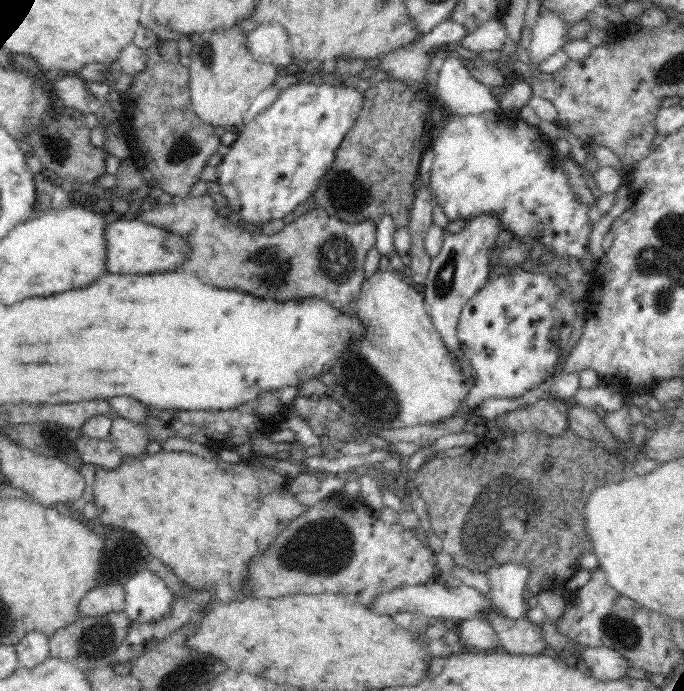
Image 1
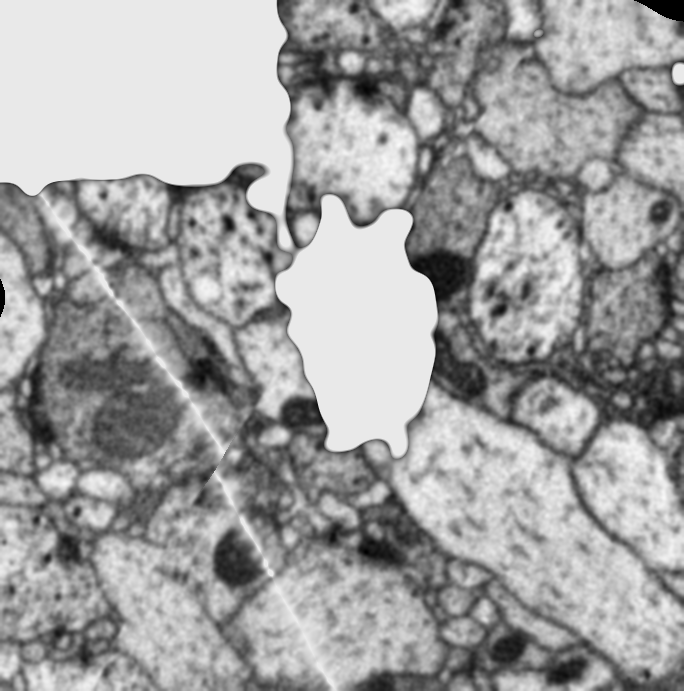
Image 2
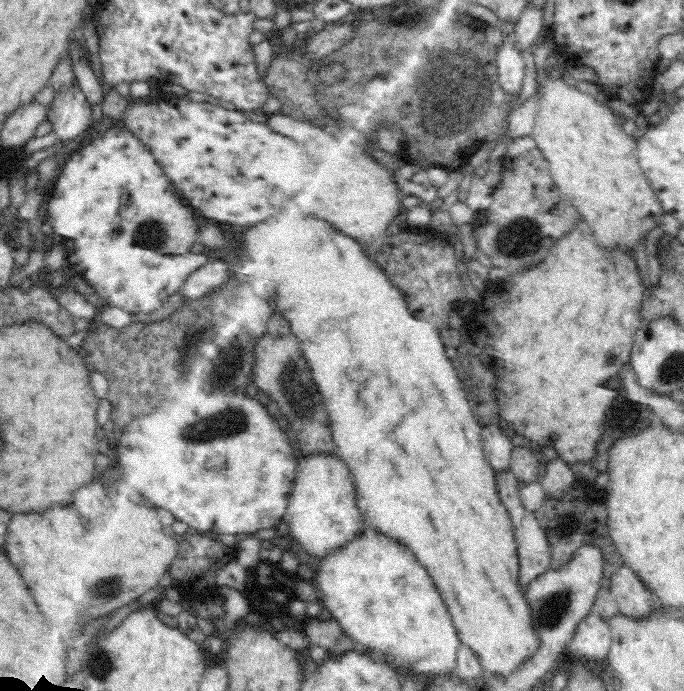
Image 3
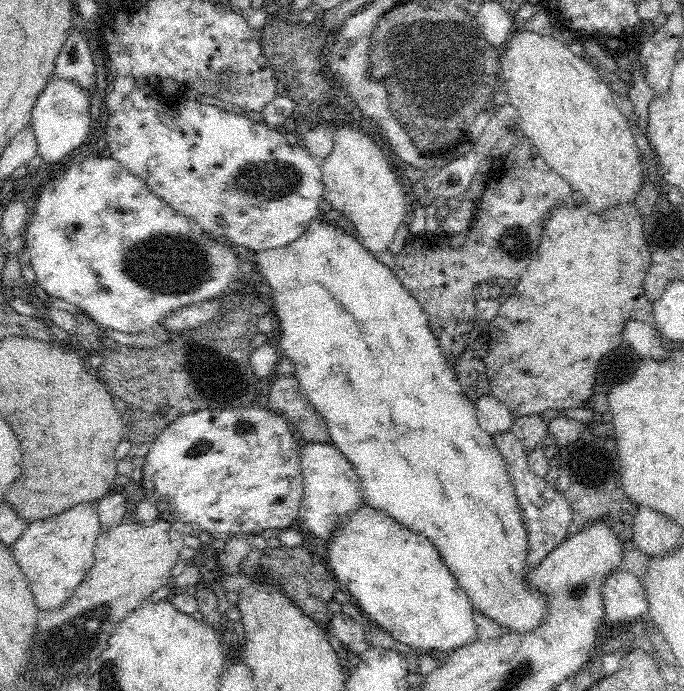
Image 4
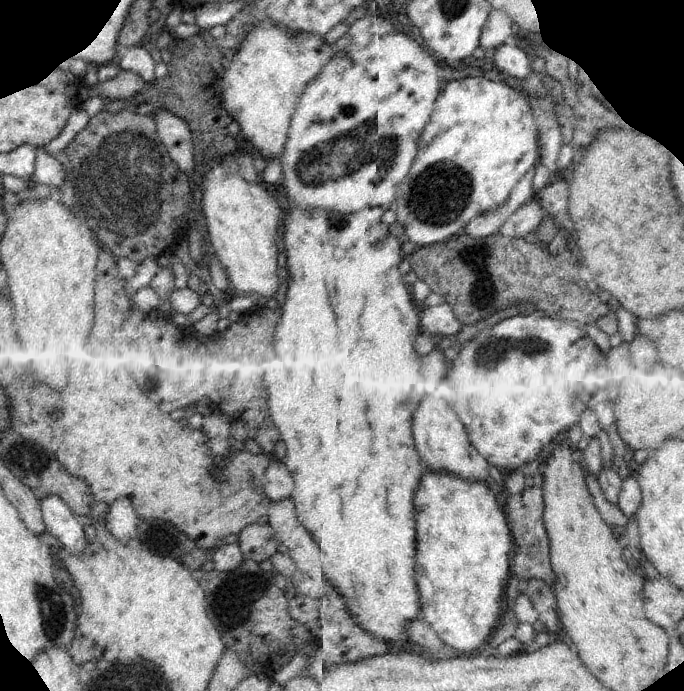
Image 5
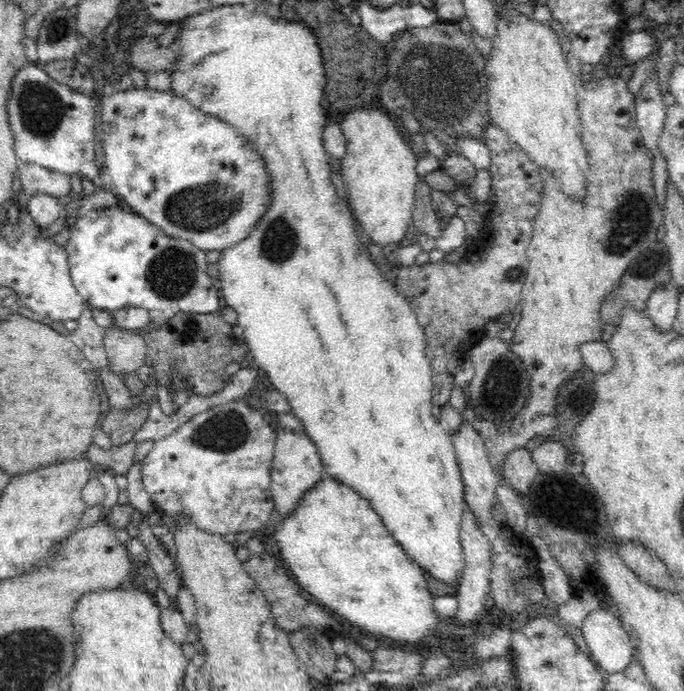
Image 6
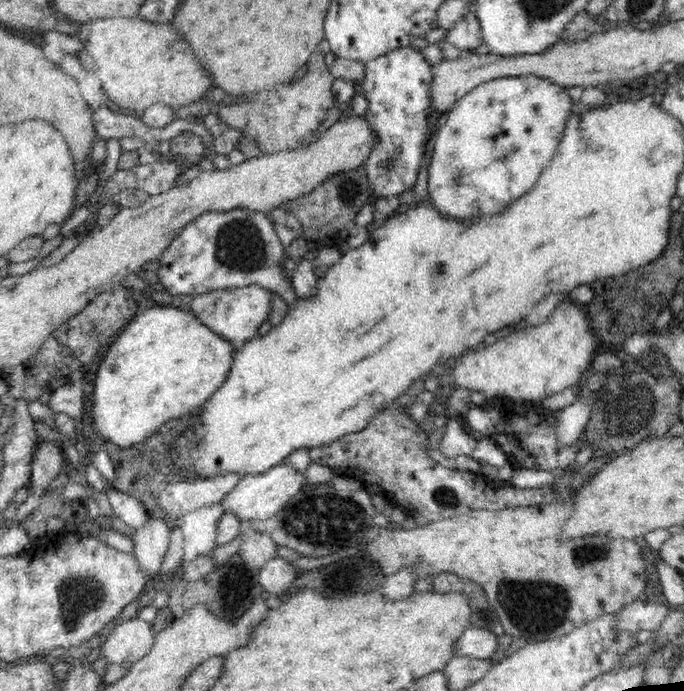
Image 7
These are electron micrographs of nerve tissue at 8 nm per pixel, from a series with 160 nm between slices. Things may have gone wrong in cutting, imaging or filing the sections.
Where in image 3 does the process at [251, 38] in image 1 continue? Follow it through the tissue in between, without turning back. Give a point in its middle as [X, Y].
[93, 502]

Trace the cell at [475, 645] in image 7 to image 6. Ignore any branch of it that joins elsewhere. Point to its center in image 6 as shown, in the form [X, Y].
[662, 305]

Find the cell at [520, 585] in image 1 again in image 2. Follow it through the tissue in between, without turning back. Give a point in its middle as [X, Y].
[61, 479]

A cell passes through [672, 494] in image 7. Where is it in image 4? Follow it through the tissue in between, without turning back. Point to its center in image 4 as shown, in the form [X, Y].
[569, 111]

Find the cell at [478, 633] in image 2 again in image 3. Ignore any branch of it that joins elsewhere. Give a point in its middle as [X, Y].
[559, 477]

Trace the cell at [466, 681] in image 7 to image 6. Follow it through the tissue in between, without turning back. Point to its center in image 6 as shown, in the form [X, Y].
[675, 215]

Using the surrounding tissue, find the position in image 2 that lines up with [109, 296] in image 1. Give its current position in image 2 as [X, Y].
[570, 494]

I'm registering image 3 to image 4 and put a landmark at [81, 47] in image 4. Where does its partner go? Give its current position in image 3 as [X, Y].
[84, 30]

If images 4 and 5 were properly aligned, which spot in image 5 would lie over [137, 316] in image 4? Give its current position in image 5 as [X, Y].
[496, 216]

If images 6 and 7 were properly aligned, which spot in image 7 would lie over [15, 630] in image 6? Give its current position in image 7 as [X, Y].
[9, 84]

